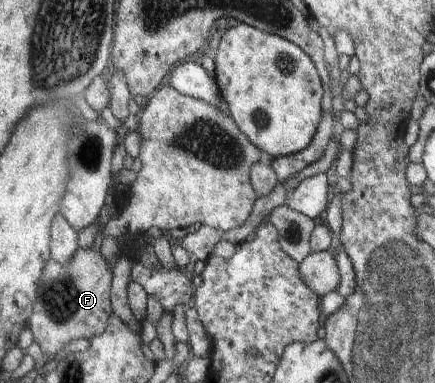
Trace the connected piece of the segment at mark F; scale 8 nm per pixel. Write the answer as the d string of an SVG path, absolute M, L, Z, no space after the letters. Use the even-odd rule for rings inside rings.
M78 246L78 251L68 265L60 265L52 258L46 263L28 319L28 328L40 345L46 363L54 359L54 355L70 341L90 339L106 331L106 323L113 312L110 301L111 281L110 265L96 249L82 249Z

